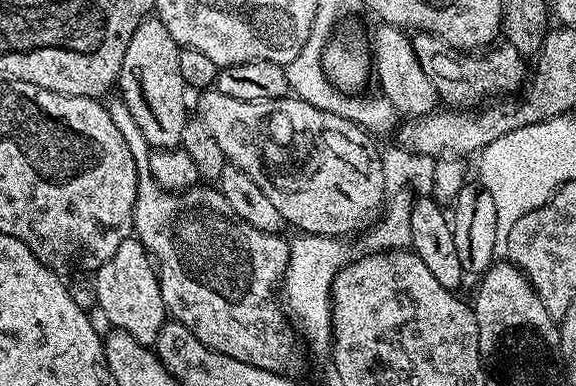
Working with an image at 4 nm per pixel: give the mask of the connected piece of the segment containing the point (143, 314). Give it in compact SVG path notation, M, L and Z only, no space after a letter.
M136 238L125 240L95 273L96 307L113 323L114 329L131 334L141 344L152 345L167 322L161 282L149 249Z

